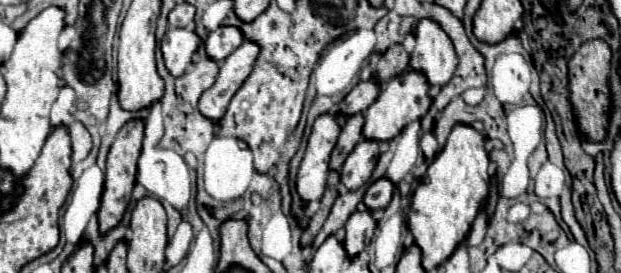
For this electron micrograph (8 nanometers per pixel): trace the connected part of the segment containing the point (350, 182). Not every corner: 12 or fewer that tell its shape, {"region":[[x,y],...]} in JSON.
{"region":[[360,141],[342,165],[346,189],[368,183],[380,155],[376,141]]}

